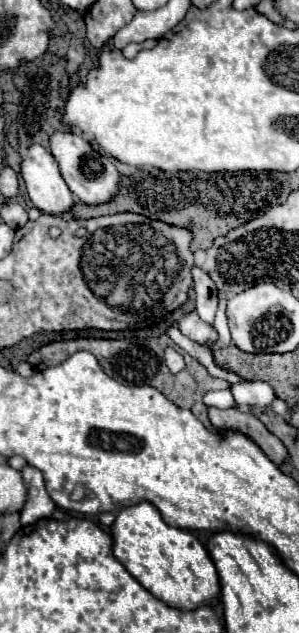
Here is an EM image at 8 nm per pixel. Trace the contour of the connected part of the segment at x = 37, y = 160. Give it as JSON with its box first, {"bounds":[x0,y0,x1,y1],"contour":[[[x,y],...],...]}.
{"bounds":[21,143,75,215],"contour":[[[33,143],[21,159],[21,177],[29,199],[43,213],[61,215],[75,203],[51,153],[37,143]]]}

